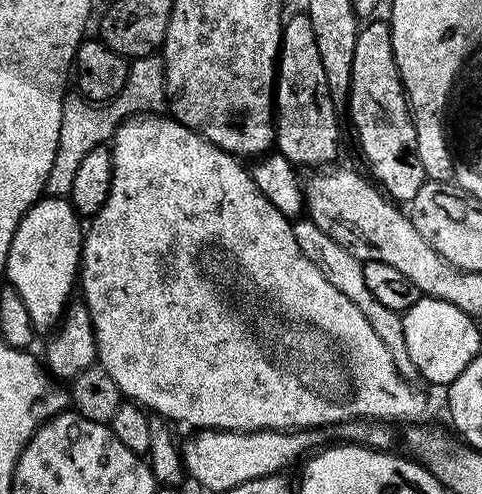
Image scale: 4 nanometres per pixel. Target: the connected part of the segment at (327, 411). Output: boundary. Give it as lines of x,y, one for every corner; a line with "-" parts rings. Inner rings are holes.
168,115
133,116
116,128
116,134
111,139
110,148
112,151
110,195
106,195
106,203
102,207
102,211
98,211
95,217
87,222
86,228
83,230
78,289
79,292
84,292
82,300
84,306
90,311
90,319
92,320
94,335
96,336
98,364
107,371
110,379
114,379
114,383
118,383
121,394
129,402
135,403
145,410
163,417
169,422
175,423
175,421
181,421
184,425
192,425
191,428
193,430
229,429
239,433
249,433
259,429
282,429
285,431
290,429
322,429
333,425
340,425
343,421
379,421
381,423
393,423
392,421
423,422
420,420
423,419
424,412
428,409
427,399
412,386
413,382
411,380
405,379
397,371
392,353
386,351
386,343
382,343
382,339
378,339
378,335
375,334
374,327
370,327
370,321
366,319
366,315
362,315
362,311
358,311
358,307
354,307
354,303
350,303
350,299
346,299
346,295
342,295
342,291
338,291
338,287
332,286
326,280
326,275
322,275
322,271
318,271
318,267
314,267
314,263
310,259
306,259
306,255
302,255
302,247
298,247
298,239
294,239
293,222
289,218
284,217
282,211
278,211
278,207
274,207
274,203
270,203
270,199
266,199
262,195
262,191
258,191
251,172
245,166
243,169
240,166
243,164
237,158
227,153
226,150
210,144
205,137
201,137
193,129
186,128
186,126

